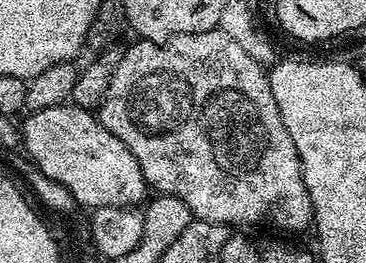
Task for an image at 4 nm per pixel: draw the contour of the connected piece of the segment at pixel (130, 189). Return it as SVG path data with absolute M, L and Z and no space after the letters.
M60 105L32 111L26 117L28 119L21 123L21 143L24 148L27 146L26 154L31 163L38 167L45 177L66 189L76 204L84 203L87 209L135 207L148 198L149 184L143 176L137 157L133 157L127 146L117 141L117 137L113 137L113 133L109 133L109 129L105 129L90 110L74 105Z

